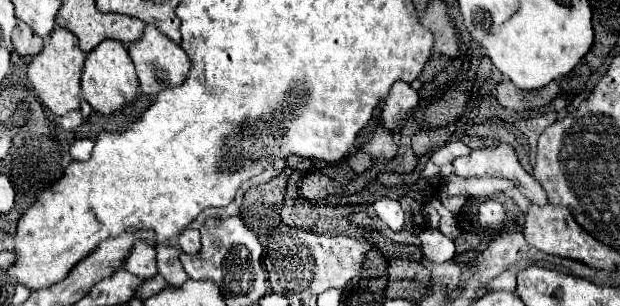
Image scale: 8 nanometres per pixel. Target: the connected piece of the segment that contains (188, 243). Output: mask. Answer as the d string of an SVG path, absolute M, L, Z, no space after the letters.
M186 229L186 231L180 235L178 243L180 243L182 251L184 251L184 253L188 253L188 255L198 253L198 251L200 251L200 247L202 247L202 245L200 245L200 233L198 233L196 229Z

